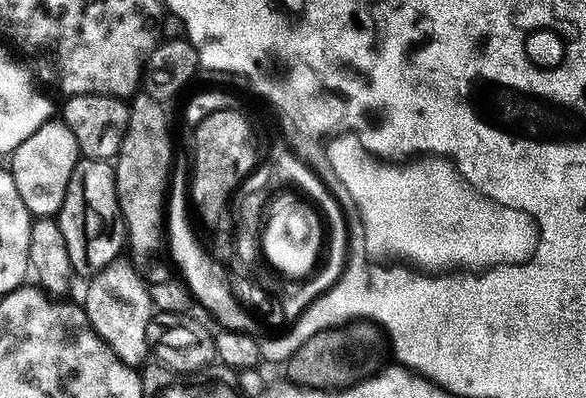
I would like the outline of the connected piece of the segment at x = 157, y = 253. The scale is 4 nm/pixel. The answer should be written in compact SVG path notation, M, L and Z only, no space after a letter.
M145 92L133 95L129 103L130 115L128 116L128 128L124 140L120 144L120 152L113 159L114 179L116 180L116 196L120 204L122 219L126 225L126 241L128 243L129 261L134 263L138 274L150 286L161 284L172 276L172 266L168 261L168 239L166 228L166 204L170 188L170 175L175 165L174 146L170 143L170 118L166 115L167 107Z

